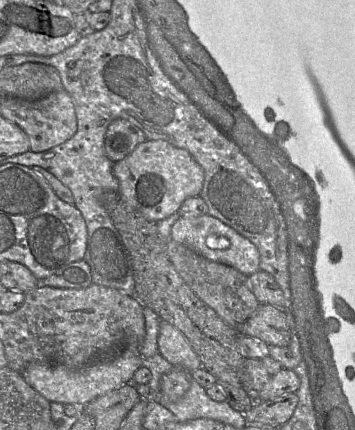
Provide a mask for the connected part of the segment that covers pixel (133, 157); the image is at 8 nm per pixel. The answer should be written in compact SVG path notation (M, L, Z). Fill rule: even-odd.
M163 140L140 143L127 157L114 163L113 174L119 181L122 201L153 222L176 213L187 198L199 196L204 183L204 170L192 155Z

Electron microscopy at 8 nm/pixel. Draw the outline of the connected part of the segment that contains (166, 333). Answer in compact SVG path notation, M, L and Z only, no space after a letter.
M164 320L160 323L158 350L174 368L191 373L202 367L201 361L182 332Z

